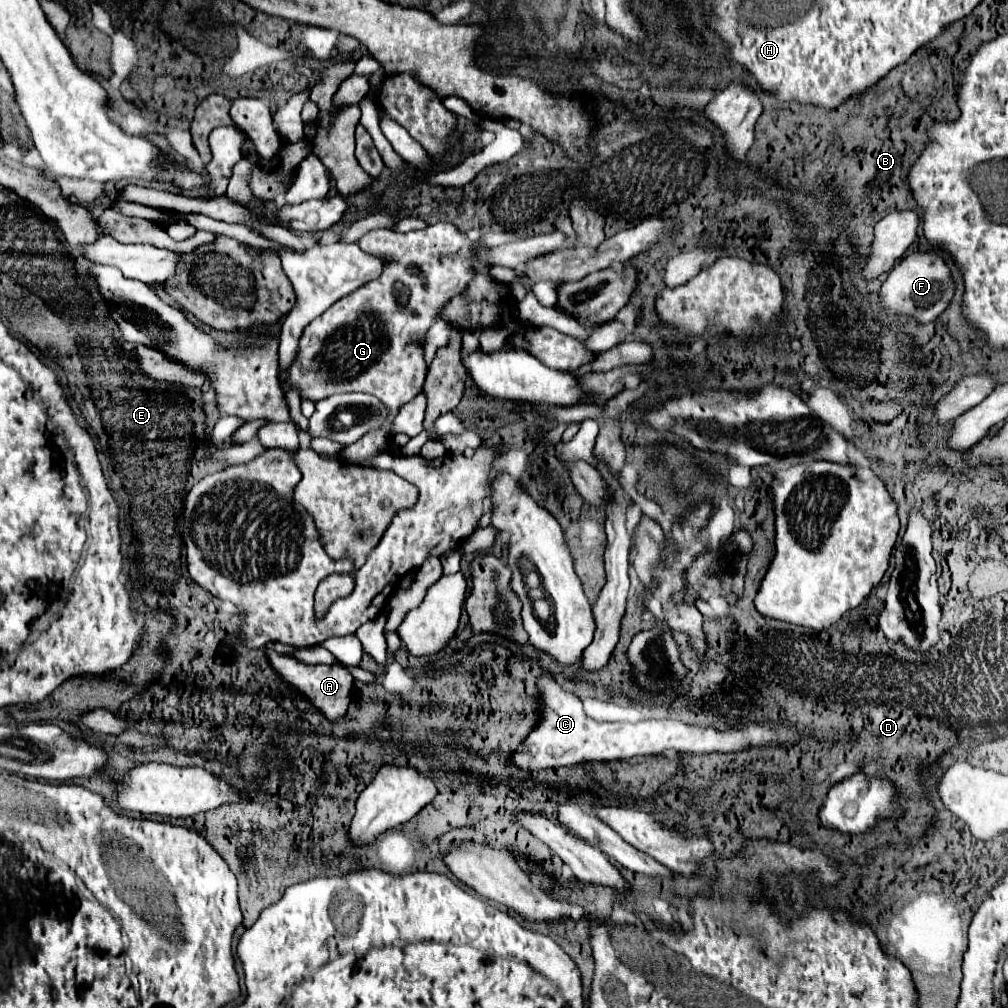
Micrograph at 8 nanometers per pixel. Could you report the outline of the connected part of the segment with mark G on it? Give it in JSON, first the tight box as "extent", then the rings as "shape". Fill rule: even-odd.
{"extent":[282,222,478,420],"shape":[[[442,222],[406,233],[392,232],[388,228],[370,230],[358,244],[364,252],[376,256],[384,254],[388,258],[382,278],[340,298],[304,328],[298,358],[288,370],[288,380],[286,384],[282,382],[282,388],[288,390],[296,386],[300,396],[314,402],[340,392],[368,392],[390,408],[392,420],[402,404],[422,392],[426,376],[424,350],[406,346],[406,338],[410,334],[426,334],[428,328],[440,319],[440,312],[448,300],[466,288],[476,264],[474,248],[478,244],[466,240],[456,226]],[[410,266],[416,266],[420,274],[408,274]],[[392,272],[394,284],[404,282],[410,290],[406,306],[402,306],[396,296],[392,298],[394,302],[380,302],[380,298],[384,298],[384,276],[386,280],[392,280]],[[412,310],[414,314],[406,314]]]}

